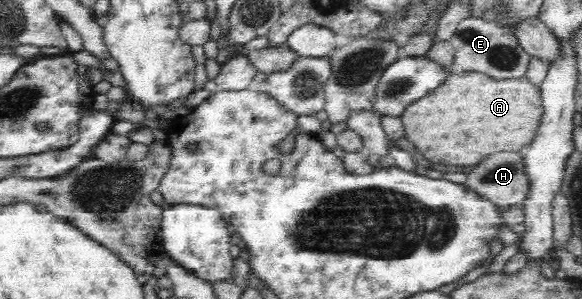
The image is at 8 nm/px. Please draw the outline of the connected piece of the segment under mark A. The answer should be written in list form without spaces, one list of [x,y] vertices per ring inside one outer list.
[[[450,71],[444,84],[440,84],[436,90],[424,97],[408,106],[400,117],[405,128],[406,140],[412,142],[414,148],[434,164],[443,162],[454,166],[474,166],[494,152],[523,150],[537,134],[543,114],[540,85],[535,86],[526,76],[497,80],[481,72],[452,73]]]

